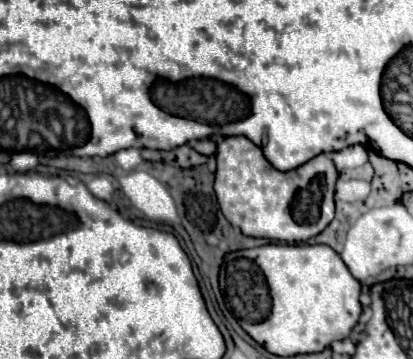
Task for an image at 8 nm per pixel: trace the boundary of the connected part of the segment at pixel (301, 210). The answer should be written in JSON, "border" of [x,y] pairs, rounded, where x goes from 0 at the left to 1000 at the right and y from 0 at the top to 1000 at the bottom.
{"border":[[[542,382],[528,398],[523,443],[528,443],[528,471],[523,471],[518,532],[528,571],[542,604],[557,616],[557,627],[581,638],[591,655],[639,660],[683,677],[717,677],[780,649],[794,632],[794,621],[809,610],[809,515],[818,499],[818,476],[789,426],[775,426],[746,454],[683,482],[663,471],[634,432],[634,415],[620,409],[610,393],[600,393],[596,382]]]}

